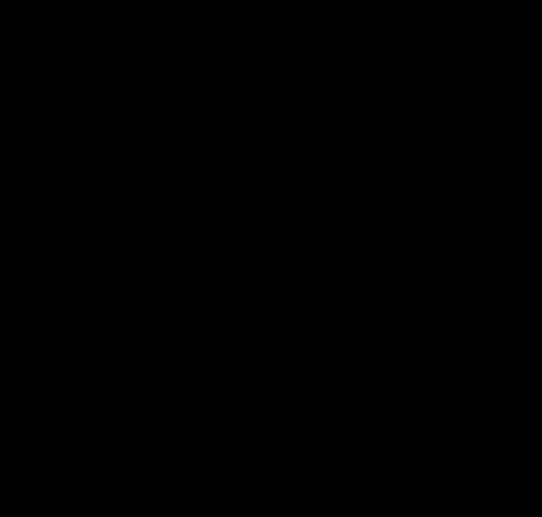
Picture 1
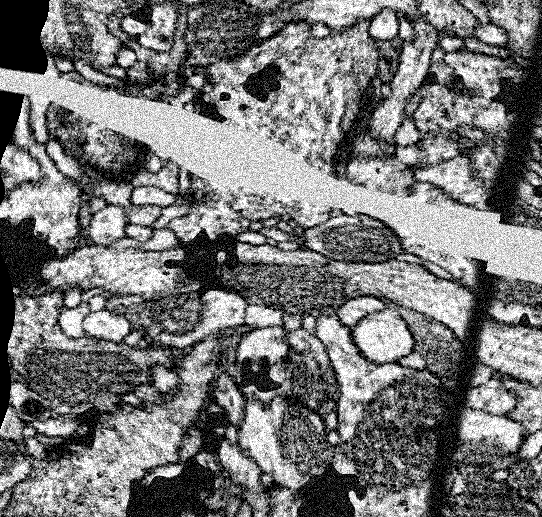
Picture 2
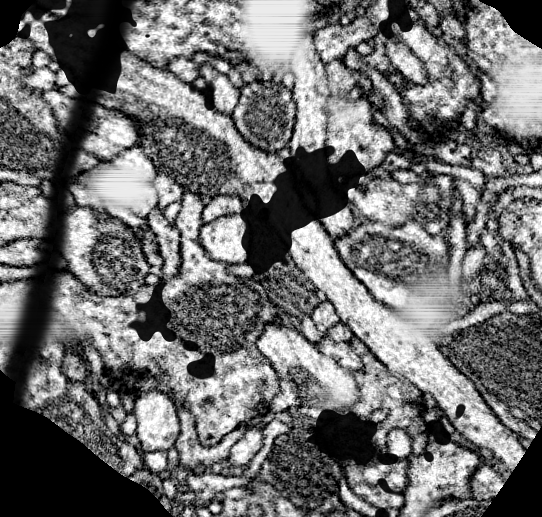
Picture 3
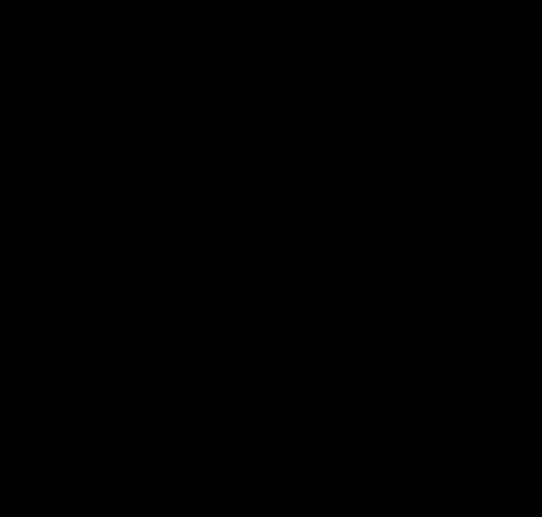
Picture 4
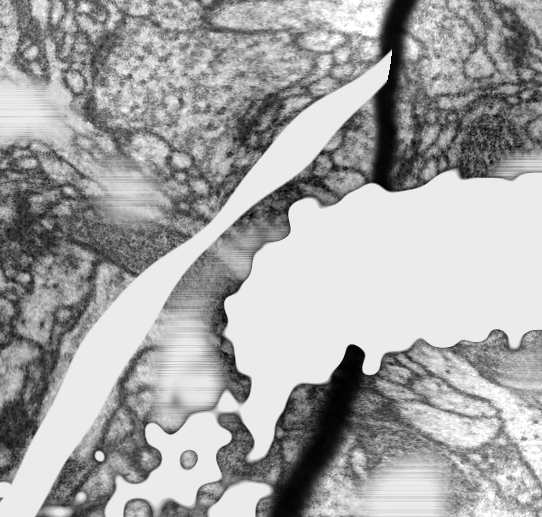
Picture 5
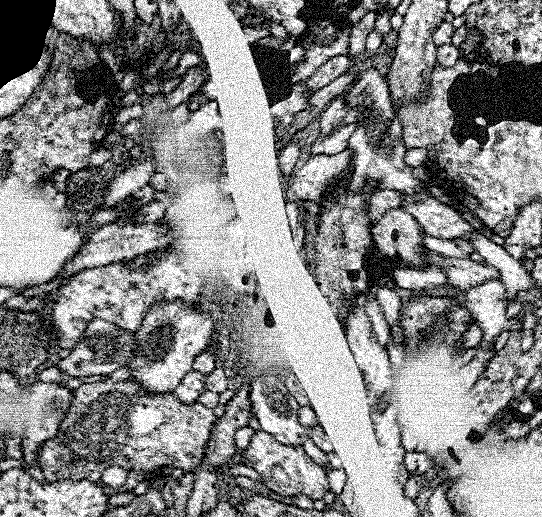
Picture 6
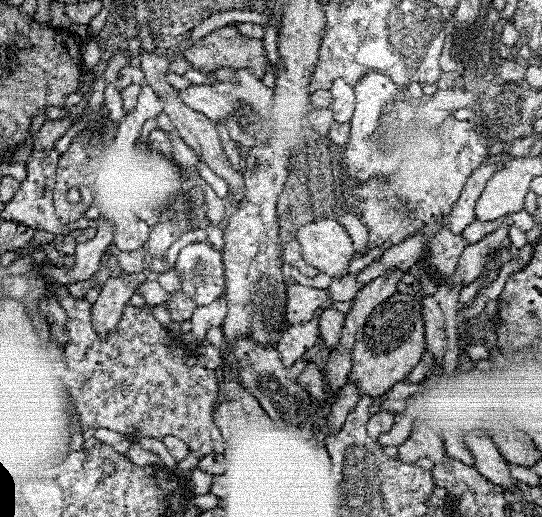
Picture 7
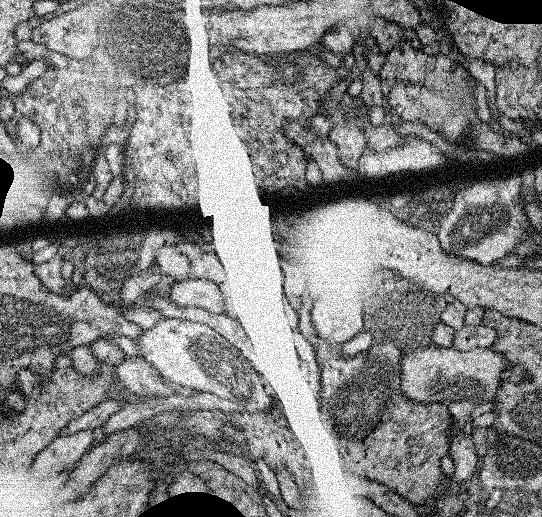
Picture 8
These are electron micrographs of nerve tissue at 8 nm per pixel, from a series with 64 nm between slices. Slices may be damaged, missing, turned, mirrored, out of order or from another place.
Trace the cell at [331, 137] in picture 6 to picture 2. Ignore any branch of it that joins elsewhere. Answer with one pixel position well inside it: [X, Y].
[293, 320]

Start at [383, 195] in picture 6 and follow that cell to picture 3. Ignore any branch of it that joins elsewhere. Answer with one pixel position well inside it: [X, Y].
[225, 97]

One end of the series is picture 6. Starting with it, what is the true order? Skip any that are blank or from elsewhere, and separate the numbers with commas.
6, 7, 8, 3, 2, 5

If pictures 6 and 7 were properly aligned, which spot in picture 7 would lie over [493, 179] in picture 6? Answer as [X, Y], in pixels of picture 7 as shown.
[145, 362]

